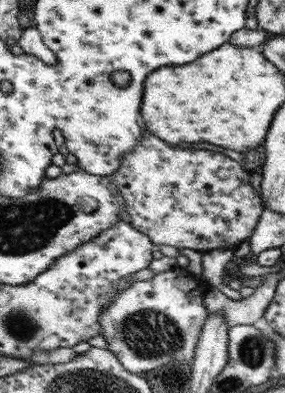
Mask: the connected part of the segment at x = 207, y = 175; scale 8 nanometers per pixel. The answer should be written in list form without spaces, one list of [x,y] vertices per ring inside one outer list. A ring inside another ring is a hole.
[[[146,131],[141,142],[128,154],[118,171],[108,176],[117,184],[120,194],[125,198],[125,211],[130,215],[130,223],[138,231],[145,232],[154,247],[172,245],[178,249],[234,250],[238,243],[248,241],[258,223],[264,207],[260,196],[250,185],[250,177],[245,168],[234,158],[221,152],[204,149],[176,149],[174,144],[164,143]]]

